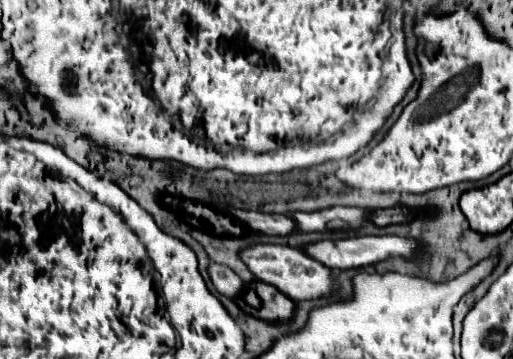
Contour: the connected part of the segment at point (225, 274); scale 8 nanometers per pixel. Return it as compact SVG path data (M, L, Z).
M211 264L209 278L211 278L213 286L217 288L217 292L227 298L235 298L239 292L243 292L243 286L245 286L245 282L231 268L227 268L223 264Z

